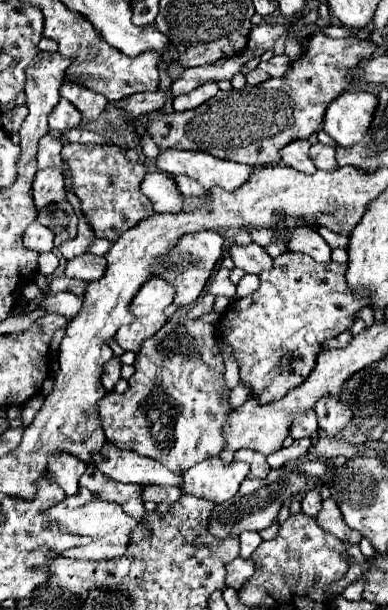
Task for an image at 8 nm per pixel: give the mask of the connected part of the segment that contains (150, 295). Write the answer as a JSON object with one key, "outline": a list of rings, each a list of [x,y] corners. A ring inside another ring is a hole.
{"outline":[[[152,278],[138,290],[134,296],[134,302],[130,302],[130,312],[134,314],[134,322],[130,326],[122,326],[114,340],[134,354],[142,348],[142,342],[146,338],[152,338],[166,322],[164,310],[172,304],[174,298],[174,286],[160,278]]]}

